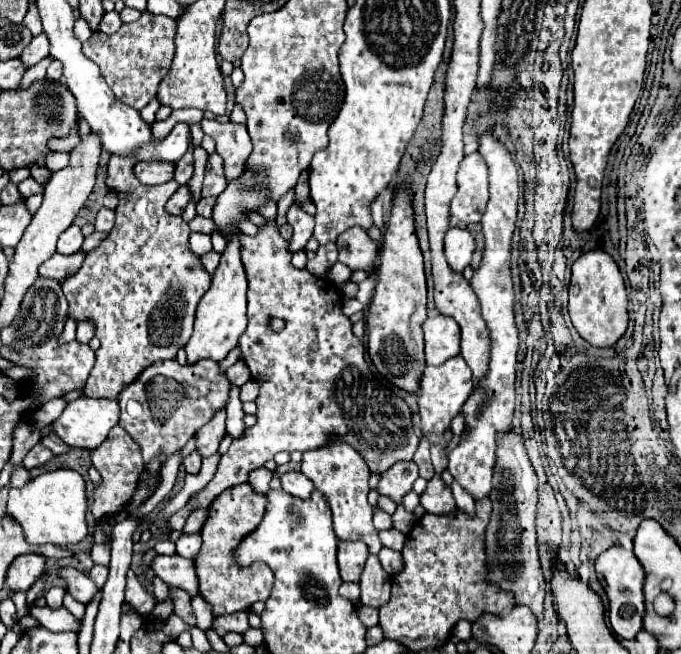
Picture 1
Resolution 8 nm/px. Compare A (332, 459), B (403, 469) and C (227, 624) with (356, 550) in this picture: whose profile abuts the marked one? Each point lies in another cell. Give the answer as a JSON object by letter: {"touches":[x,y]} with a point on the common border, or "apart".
{"A":{"touches":[358,540]},"B":"apart","C":"apart"}

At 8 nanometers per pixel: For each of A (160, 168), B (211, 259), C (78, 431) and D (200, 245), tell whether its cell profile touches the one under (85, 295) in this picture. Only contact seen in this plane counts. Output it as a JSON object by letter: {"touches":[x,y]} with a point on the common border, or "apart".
{"A":{"touches":[147,184]},"B":{"touches":[203,266]},"C":{"touches":[99,397]},"D":{"touches":[189,248]}}

